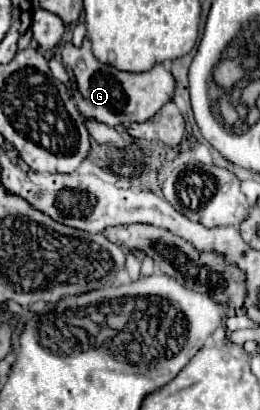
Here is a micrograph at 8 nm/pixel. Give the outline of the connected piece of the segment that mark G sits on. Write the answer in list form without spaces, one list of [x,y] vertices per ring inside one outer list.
[[[84,39],[82,47],[74,47],[68,43],[62,49],[64,67],[74,75],[76,81],[76,105],[84,117],[98,119],[110,127],[130,123],[142,123],[150,119],[164,103],[172,99],[174,93],[174,77],[164,65],[154,65],[150,71],[144,73],[124,73],[110,65],[100,63],[90,49],[90,41]]]

